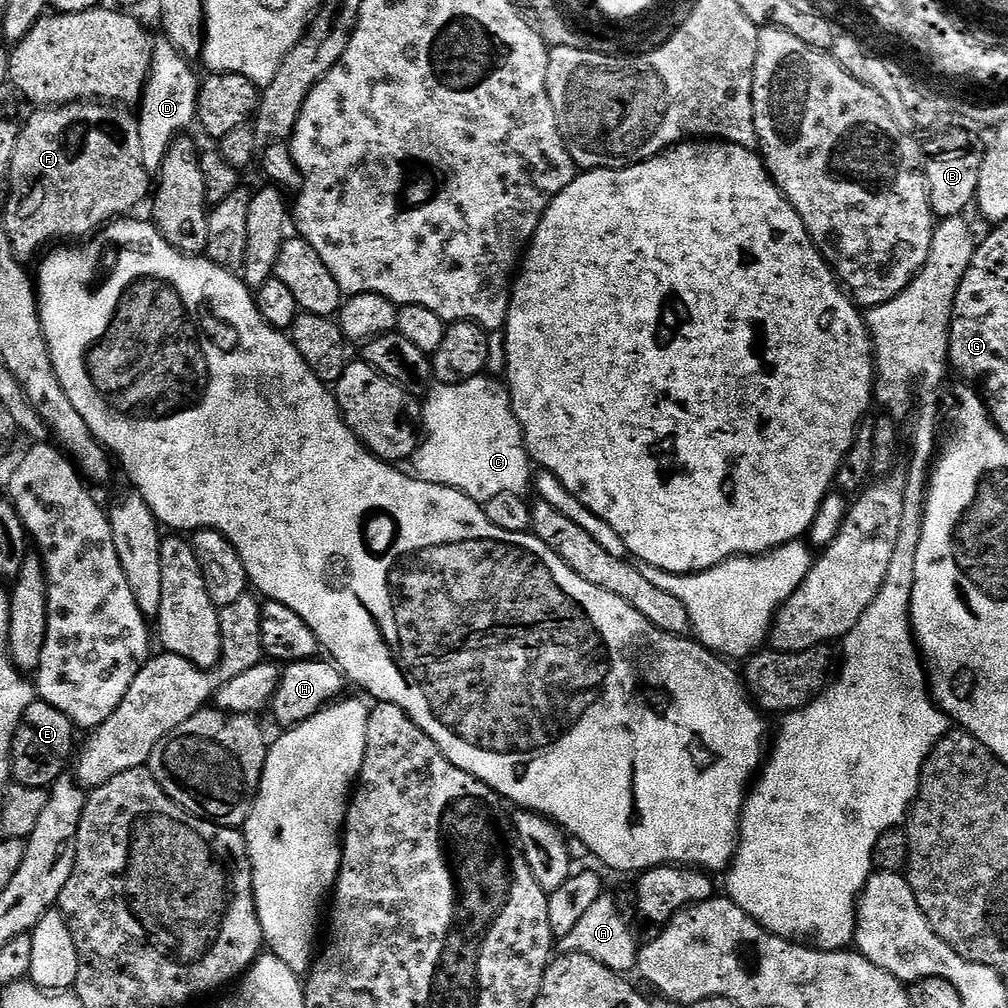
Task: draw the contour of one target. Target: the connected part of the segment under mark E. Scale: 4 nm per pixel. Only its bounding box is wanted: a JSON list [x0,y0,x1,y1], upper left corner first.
[12,698,76,789]

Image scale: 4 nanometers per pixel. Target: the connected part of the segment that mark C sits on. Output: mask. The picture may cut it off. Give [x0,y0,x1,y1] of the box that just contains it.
[410,374,534,505]

